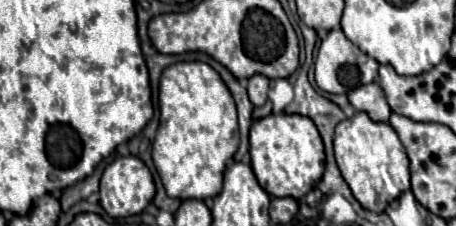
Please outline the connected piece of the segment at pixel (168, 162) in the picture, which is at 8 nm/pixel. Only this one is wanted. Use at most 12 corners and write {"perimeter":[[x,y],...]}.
{"perimeter":[[204,62],[160,78],[152,160],[172,198],[222,190],[236,104]]}

